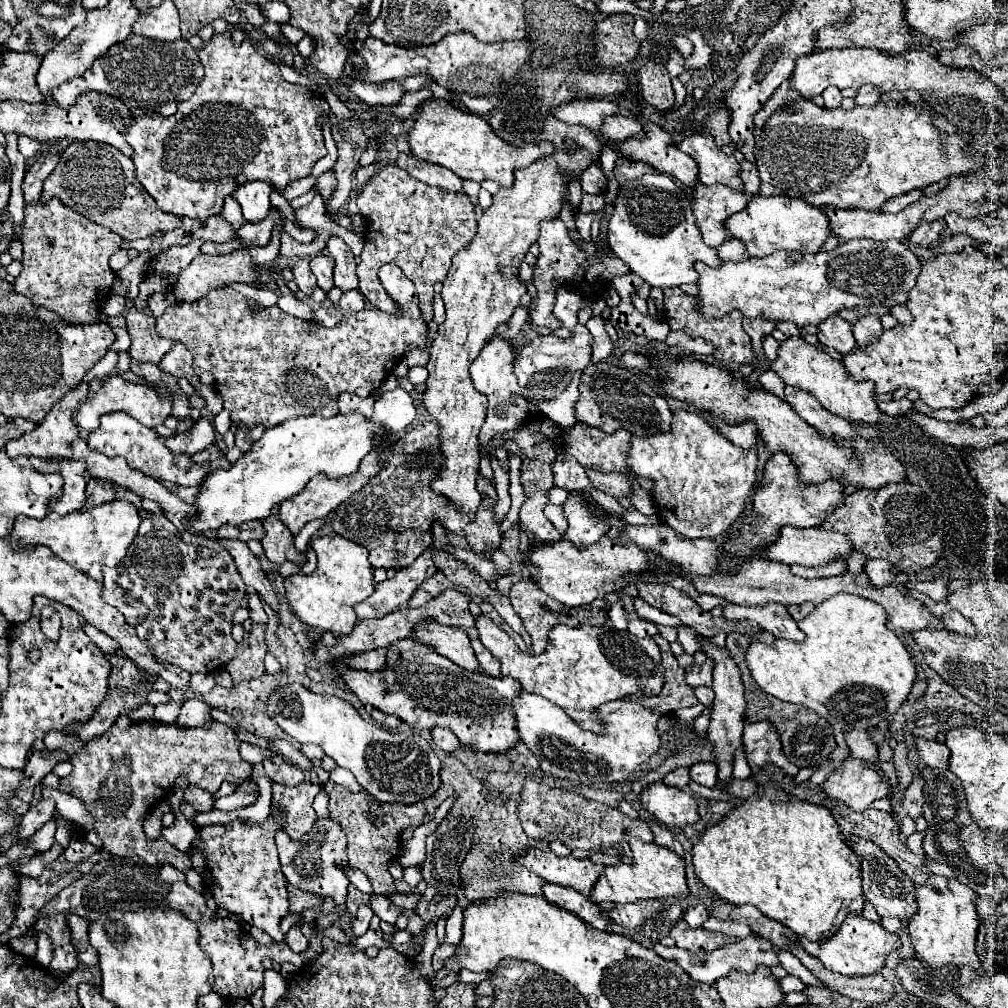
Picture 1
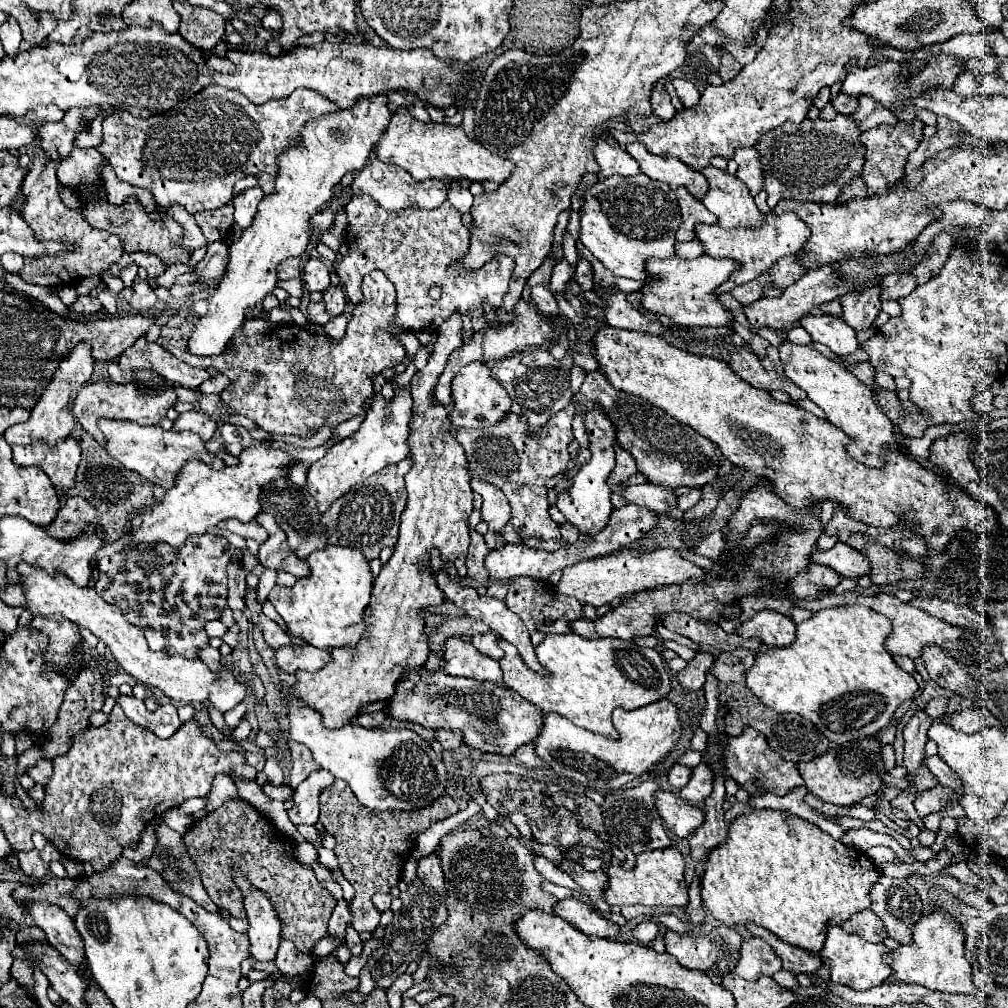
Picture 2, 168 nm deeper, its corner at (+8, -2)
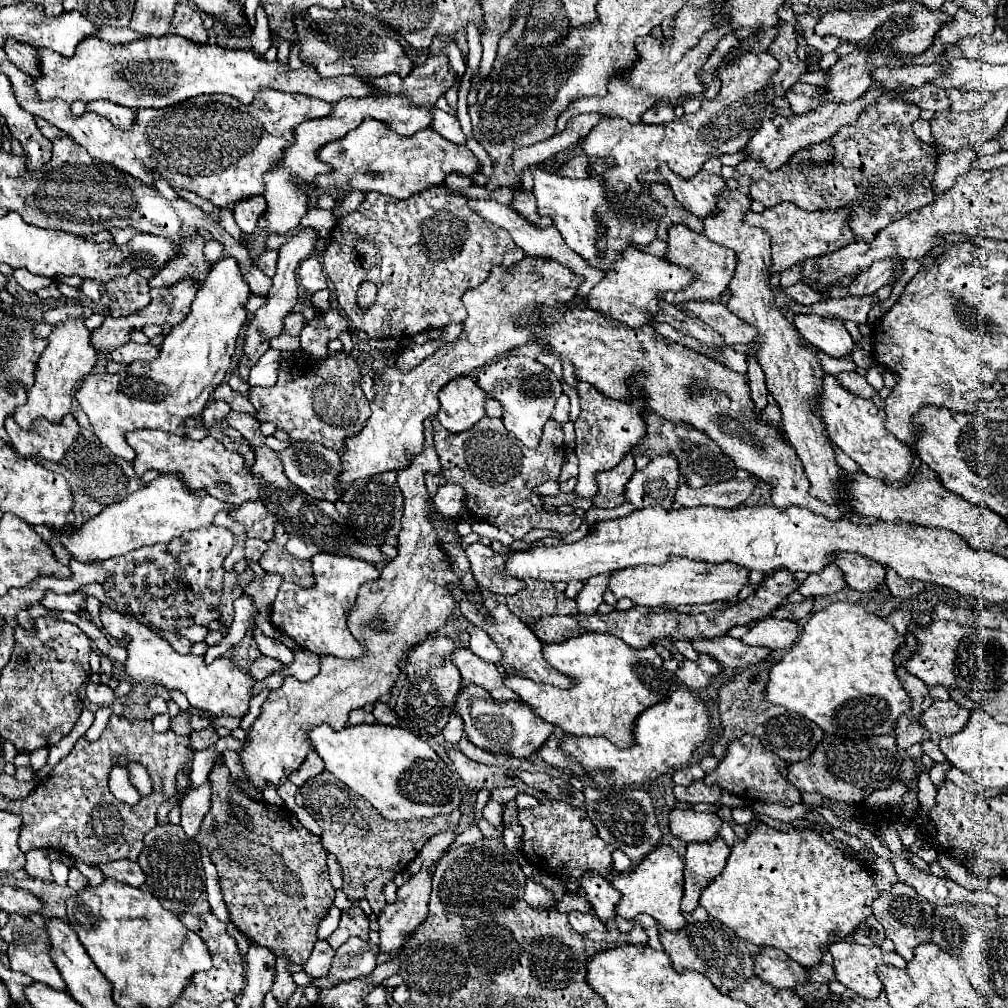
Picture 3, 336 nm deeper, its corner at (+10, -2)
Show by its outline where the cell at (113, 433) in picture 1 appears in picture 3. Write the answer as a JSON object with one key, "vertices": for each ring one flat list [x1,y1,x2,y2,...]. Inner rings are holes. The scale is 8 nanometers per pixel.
{"vertices":[[143,428,143,430,129,432,125,438,127,438,127,444,135,450,133,466,139,476,143,476,143,472,147,472,147,470,155,470,159,474,175,472,175,474,181,474,181,478,185,478,185,482,189,482,189,486,193,486,193,490,205,490,207,494,211,494,215,498,229,498,229,502,233,502,235,506,241,506,247,500,259,498,259,482,261,480,245,468,243,456,229,452,213,436,207,436,203,440,191,440,187,436,177,436,177,434,169,434,163,430],[217,482,235,486,235,490,221,490,221,486,217,486]]}

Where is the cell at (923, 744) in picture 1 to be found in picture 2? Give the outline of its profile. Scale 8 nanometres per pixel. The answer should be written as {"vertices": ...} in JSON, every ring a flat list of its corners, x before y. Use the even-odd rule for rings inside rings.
{"vertices":[[931,756,931,758,927,758,925,764,927,764,927,768,937,776,937,780,939,780,941,784,953,788,955,792,959,792,959,790,963,788,963,782,959,782,957,774,955,774,955,772,953,772,953,770,951,770,939,756]]}

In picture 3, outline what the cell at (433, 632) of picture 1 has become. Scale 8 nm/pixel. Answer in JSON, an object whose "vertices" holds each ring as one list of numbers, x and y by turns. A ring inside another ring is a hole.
{"vertices":[[455,648,451,660,459,668,465,682,485,688,495,700,519,700,517,694,503,684,503,676,499,674,497,666,477,658,469,648]]}

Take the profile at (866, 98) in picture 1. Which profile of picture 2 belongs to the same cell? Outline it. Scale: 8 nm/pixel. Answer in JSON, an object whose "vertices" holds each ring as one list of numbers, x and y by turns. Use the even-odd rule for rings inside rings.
{"vertices":[[839,92,835,98,831,98,831,104,839,114,853,114,857,108,857,100,843,94,843,92]]}

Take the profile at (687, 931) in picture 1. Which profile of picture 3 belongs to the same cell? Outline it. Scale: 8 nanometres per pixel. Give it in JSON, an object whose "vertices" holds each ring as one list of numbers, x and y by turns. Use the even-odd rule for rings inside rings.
{"vertices":[[715,918,689,924,677,932,663,930,661,942,663,942,663,950,671,956,671,964,677,972,683,970,701,972,723,994,729,994,729,990,741,986,741,982,753,976,753,958,751,952,747,950,747,942]]}

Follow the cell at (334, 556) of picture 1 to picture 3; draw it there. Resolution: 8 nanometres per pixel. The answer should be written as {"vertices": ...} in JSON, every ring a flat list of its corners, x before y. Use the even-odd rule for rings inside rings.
{"vertices":[[327,552,315,554,311,558,311,564,315,574,315,584,311,588,301,588,293,582,283,582,273,602,271,622,309,652,331,654,337,658,353,660,361,656,361,646,351,636,347,628,347,618,355,606,359,586,377,580,379,572,371,562]]}

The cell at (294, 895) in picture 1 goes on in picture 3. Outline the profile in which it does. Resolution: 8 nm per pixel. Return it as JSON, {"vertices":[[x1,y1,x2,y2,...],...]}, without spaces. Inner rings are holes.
{"vertices":[[221,758,215,762,209,782,213,786,211,810,205,814,195,842,209,850,211,862,219,872,219,886,223,892,225,906,231,914,231,922,249,938,261,946,267,946,273,954,285,952,295,964,305,964,317,942,317,928,327,916,329,906,335,898,335,888,331,886,327,872,327,852,321,846,321,840,313,836,289,810,267,802,253,802,241,794,233,782,227,766,221,764],[233,806,241,806,251,820,251,826,237,822,233,816]]}

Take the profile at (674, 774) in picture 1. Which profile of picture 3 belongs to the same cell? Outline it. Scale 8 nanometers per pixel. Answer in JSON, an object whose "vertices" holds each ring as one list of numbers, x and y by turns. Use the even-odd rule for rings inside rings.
{"vertices":[[693,762,693,764,685,764,685,766,677,768,677,770,673,772,673,782,679,784,679,786,689,786,691,782,701,780,703,776,705,776,705,772]]}

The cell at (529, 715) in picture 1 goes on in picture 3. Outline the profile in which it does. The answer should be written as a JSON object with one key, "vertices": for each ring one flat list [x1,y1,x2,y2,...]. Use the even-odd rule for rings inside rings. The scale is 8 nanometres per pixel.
{"vertices":[[677,690,667,700,653,704,641,716,637,716,633,724,633,744,629,748,615,748,607,738,601,736,573,736,561,734,561,752,581,764,585,776,593,780,595,788,607,786,627,786,639,784,643,786,649,780,659,778,669,768,679,768,691,760,691,754,697,746,707,740,709,734,709,718,705,704,693,696,689,690]]}

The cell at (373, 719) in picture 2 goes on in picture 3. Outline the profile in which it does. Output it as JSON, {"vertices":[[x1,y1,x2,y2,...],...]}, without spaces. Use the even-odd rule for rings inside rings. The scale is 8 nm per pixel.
{"vertices":[[363,708,355,710,349,718,349,724,373,724,373,722,375,722,375,716]]}

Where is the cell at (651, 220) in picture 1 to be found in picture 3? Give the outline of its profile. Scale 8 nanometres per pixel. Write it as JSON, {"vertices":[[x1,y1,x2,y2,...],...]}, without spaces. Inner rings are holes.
{"vertices":[[531,166,531,172,535,178,533,194,537,198,539,214,553,218,553,224,557,230,561,230,567,246,571,250,575,250,577,254,581,254,589,262,589,266,593,266,601,272,607,272,615,266,617,260,623,258,623,252,629,246,645,248,657,240,657,224,665,216,665,206,661,206,661,202,655,200,647,190,641,190,641,192,625,190,623,194,613,194,613,192,605,190,607,180,599,174,593,174,589,178,583,178,583,180,575,180,575,178,563,178,559,174,549,174,545,170,539,170,537,166],[601,236,605,236,605,250,603,252,599,252,599,246,597,246]]}

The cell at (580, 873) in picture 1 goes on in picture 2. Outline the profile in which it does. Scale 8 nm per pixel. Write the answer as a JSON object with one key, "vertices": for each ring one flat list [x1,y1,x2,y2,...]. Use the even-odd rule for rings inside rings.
{"vertices":[[561,862,561,870,567,872,579,886,583,886,591,898,591,902,603,910,603,912,611,912,611,906,607,902,603,902,603,890,607,890,607,874,599,868,595,872,587,872,581,864,577,862]]}

